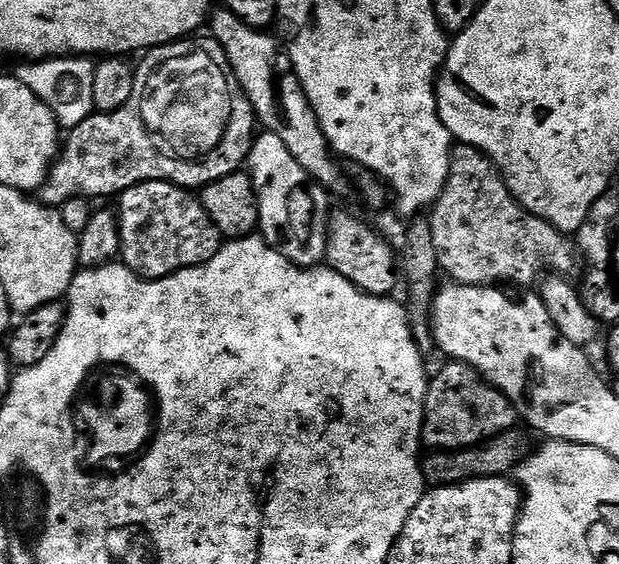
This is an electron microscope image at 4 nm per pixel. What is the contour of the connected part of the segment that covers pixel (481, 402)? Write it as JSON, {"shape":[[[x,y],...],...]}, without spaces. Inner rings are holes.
{"shape":[[[449,361],[437,372],[432,372],[429,379],[429,388],[425,398],[425,420],[421,426],[421,438],[426,448],[433,451],[462,451],[481,443],[484,439],[495,437],[504,431],[514,430],[515,412],[511,401],[501,390],[486,383],[481,374],[465,363]]]}

